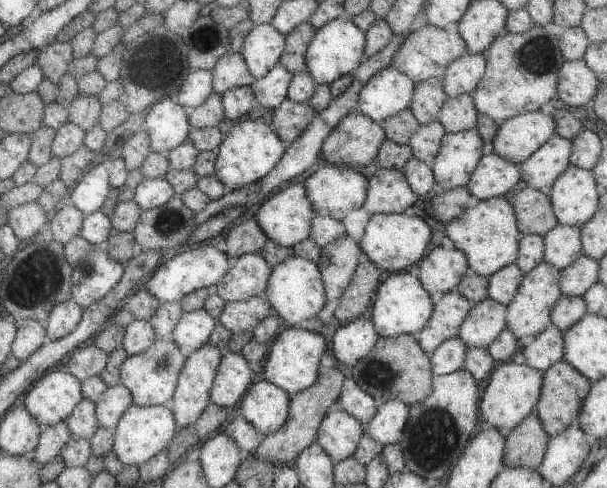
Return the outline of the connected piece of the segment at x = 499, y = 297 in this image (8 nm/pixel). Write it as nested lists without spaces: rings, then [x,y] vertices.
[[[508,264],[494,272],[487,280],[487,298],[506,305],[516,294],[516,290],[521,282],[522,273],[513,264]]]

